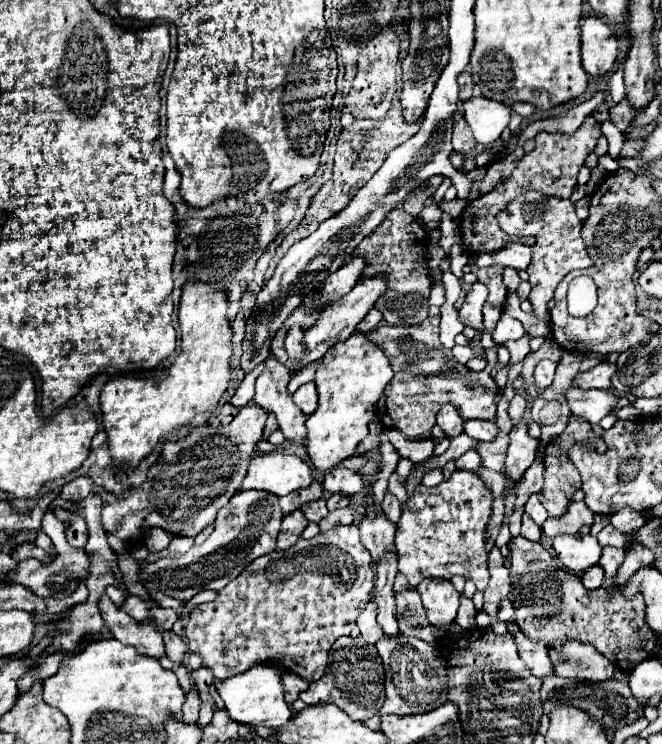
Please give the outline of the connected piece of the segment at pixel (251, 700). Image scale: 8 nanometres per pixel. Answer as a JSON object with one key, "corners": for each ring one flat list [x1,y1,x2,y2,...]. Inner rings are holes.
{"corners":[[253,666,253,670,247,670,245,674,231,676,223,682,215,684,221,700,225,702,225,710,233,722,249,724,249,726,269,726,269,728,281,728,291,720,291,710,287,702,283,700,283,684,275,668,271,666]]}

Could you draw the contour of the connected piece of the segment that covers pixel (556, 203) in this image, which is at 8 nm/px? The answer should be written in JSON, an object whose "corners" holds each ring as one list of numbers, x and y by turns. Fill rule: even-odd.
{"corners":[[543,192,519,194,517,198,513,198,507,204,505,210,501,210,497,214,497,222,499,222,499,228,507,234,535,236,537,238,537,244,533,244,533,248,531,248,533,250,533,260,527,268,529,284,531,284,529,302,533,304,533,308,535,308,533,314,537,318,549,320,547,302,553,298,553,292,555,292,557,284,563,280,563,276,569,274,571,270,591,266,591,258,587,256,585,242,581,238,581,224,583,222,577,218,573,202,555,198,555,196,545,196],[539,238,543,238,543,242,539,242],[573,246,575,246,575,250,573,250]]}

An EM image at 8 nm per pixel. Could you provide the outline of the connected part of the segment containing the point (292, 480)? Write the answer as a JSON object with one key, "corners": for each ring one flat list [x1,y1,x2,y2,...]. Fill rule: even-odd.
{"corners":[[263,454,255,456,243,480,247,490,265,490,275,496,287,496,293,490,311,484,311,468,305,460,293,454]]}

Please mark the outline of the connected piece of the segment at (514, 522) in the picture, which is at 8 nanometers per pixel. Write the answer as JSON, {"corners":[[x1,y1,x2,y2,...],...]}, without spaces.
{"corners":[[533,462,531,468,523,474,523,478,517,482,517,500,515,500,515,508,509,520,509,528,511,534,517,536,519,534,519,526,521,526,521,512,523,506,527,504,527,498,531,494,537,494,543,486,543,464,541,462]]}

